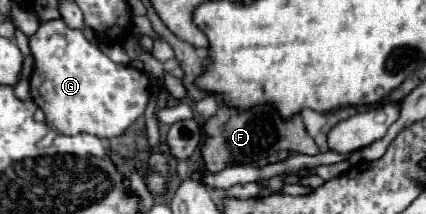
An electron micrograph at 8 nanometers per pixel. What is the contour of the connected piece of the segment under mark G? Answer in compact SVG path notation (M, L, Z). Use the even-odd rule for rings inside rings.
M63 20L43 22L39 30L29 36L29 48L35 58L35 68L31 76L31 98L35 104L45 112L45 122L49 126L46 139L37 143L40 147L52 144L57 134L93 134L97 138L113 138L123 134L143 112L151 96L151 82L143 70L133 68L131 64L117 64L107 58L97 44L91 44L81 30L71 30L65 26Z

